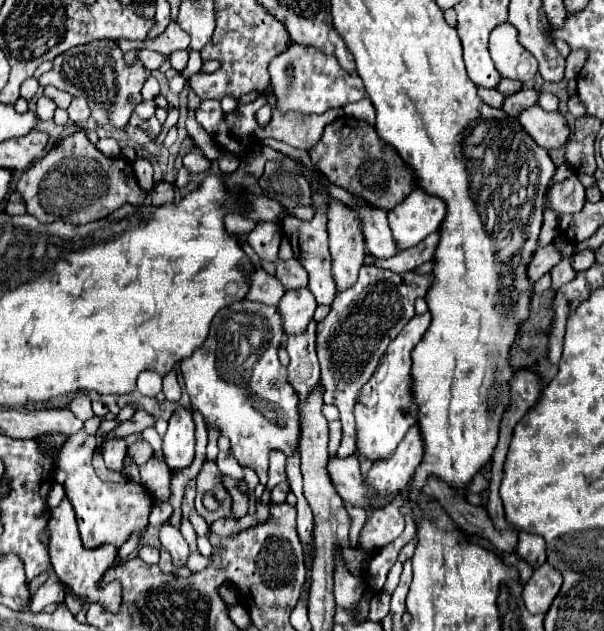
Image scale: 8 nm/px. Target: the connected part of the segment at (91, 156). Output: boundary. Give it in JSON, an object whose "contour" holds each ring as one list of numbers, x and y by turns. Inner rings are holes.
{"contour":[[86,129,64,137,38,159,18,181,18,191,24,197,26,211,40,223,62,219,72,225,84,225,104,219,124,203,142,205,146,201,146,193,136,181,132,163,126,157,108,157,98,151,86,137]]}

